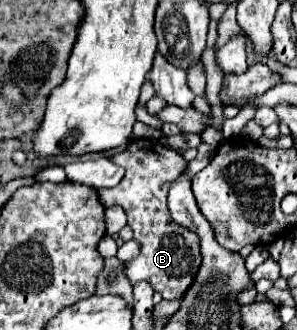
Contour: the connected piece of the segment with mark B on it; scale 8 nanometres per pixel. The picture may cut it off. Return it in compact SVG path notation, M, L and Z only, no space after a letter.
M133 139L123 153L111 157L111 161L125 167L125 177L117 187L99 189L97 195L103 207L119 205L125 209L129 227L133 229L133 239L141 245L139 255L125 263L129 283L135 285L139 281L147 281L153 291L163 295L163 299L183 299L183 291L191 287L201 263L199 237L171 219L167 211L167 191L169 185L187 169L187 161L157 139Z

